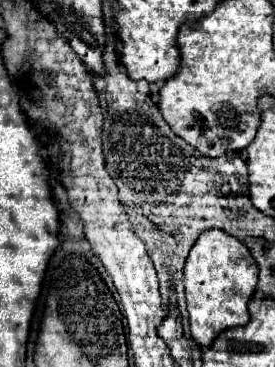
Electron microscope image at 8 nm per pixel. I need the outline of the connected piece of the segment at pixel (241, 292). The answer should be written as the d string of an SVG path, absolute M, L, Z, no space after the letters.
M220 229L204 231L190 249L184 267L186 305L190 313L192 339L200 347L210 347L220 331L242 327L244 323L248 323L248 301L254 295L256 283L258 265L250 255L248 247L244 247L236 237Z

